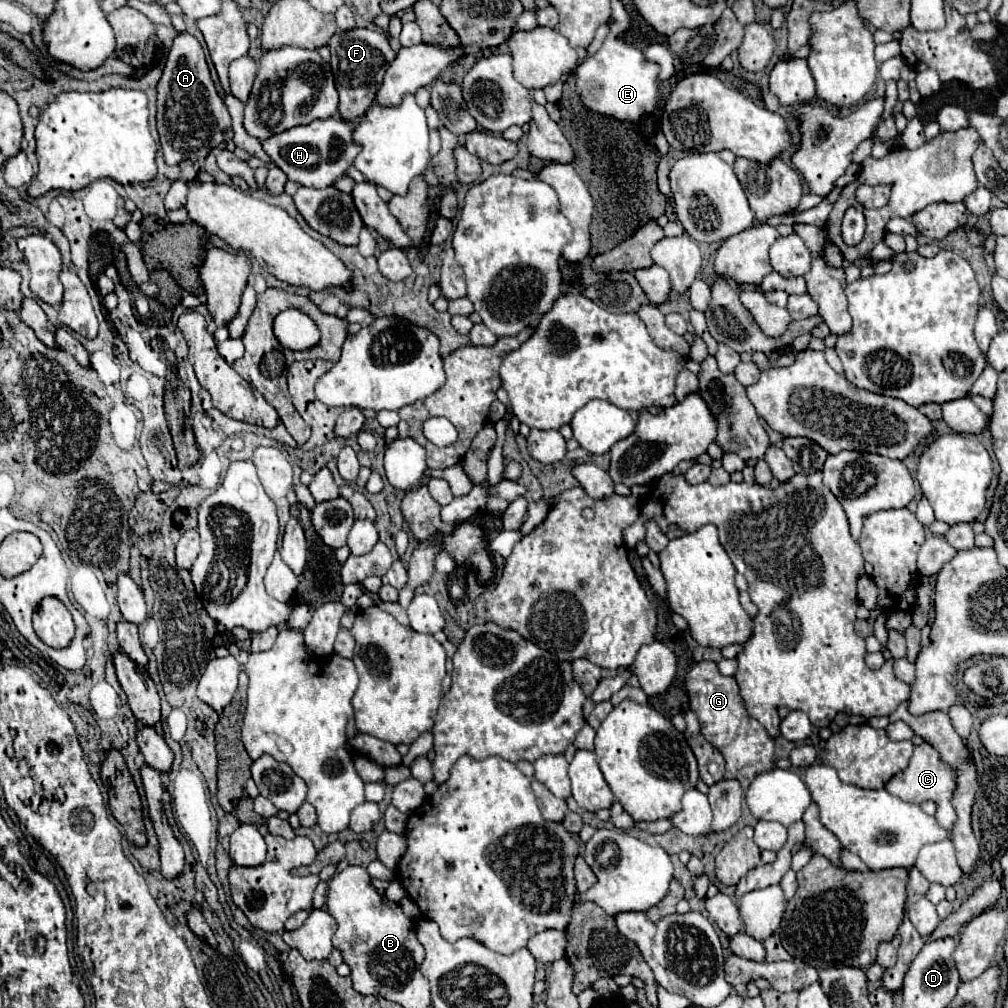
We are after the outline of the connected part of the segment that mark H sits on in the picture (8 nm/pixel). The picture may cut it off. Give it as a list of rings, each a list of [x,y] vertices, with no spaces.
[[[330,116],[326,120],[314,120],[312,124],[296,126],[282,134],[276,134],[264,140],[262,146],[268,152],[270,160],[288,174],[288,180],[308,188],[326,188],[346,176],[346,170],[352,166],[356,154],[360,152],[360,146],[352,140],[354,128],[356,122]]]

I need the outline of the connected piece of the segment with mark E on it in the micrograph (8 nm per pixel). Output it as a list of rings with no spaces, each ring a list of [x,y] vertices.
[[[608,36],[602,48],[576,68],[576,88],[580,100],[592,112],[612,116],[620,122],[640,122],[656,108],[658,72],[660,66],[646,60],[646,56],[636,46],[616,36]]]

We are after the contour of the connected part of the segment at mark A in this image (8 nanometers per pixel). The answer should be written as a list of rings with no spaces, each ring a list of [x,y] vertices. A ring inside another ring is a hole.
[[[178,32],[168,54],[168,62],[158,84],[158,132],[166,164],[182,160],[198,162],[216,148],[216,140],[232,140],[232,122],[228,108],[216,92],[202,44],[188,32]]]

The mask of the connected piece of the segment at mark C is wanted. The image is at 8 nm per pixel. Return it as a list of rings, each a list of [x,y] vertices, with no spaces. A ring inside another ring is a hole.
[[[920,744],[914,748],[914,754],[910,758],[910,764],[900,774],[892,776],[886,782],[886,790],[907,802],[924,802],[932,800],[936,804],[936,816],[942,816],[940,824],[946,824],[946,830],[950,830],[956,822],[956,812],[952,806],[952,794],[956,790],[956,768],[940,760],[940,754],[930,744]],[[946,814],[946,820],[944,820]]]

